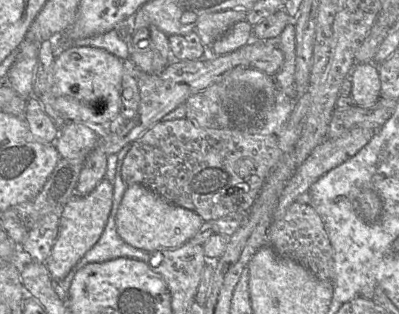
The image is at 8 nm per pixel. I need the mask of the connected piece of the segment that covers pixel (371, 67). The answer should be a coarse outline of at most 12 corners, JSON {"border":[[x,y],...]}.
{"border":[[374,62],[350,73],[355,105],[372,107],[381,82]]}

